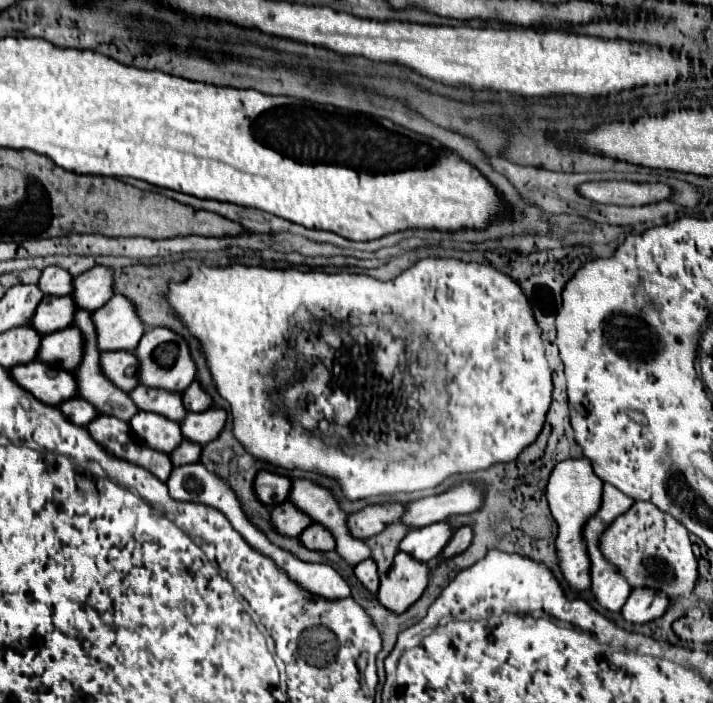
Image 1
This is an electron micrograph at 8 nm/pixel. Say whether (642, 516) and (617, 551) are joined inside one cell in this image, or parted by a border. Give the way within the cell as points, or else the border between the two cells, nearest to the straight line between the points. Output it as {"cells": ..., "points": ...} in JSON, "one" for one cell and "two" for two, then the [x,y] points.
{"cells":"one","points":[[632,538]]}

